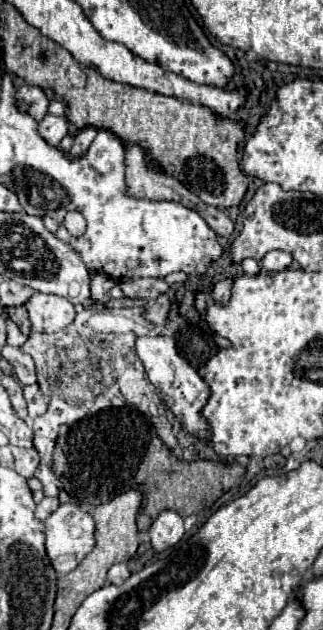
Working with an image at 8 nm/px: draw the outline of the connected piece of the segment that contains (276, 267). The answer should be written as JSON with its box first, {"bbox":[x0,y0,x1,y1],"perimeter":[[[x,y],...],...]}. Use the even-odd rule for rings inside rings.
{"bbox":[260,251,292,273],"perimeter":[[[268,251],[264,255],[264,259],[260,261],[262,269],[268,271],[268,273],[274,273],[274,271],[284,271],[288,269],[292,263],[292,257],[286,253],[286,251]]]}

